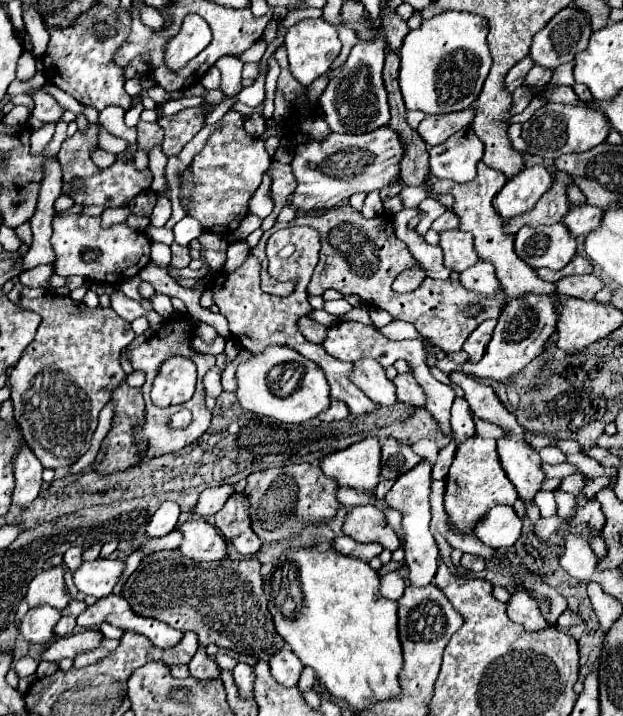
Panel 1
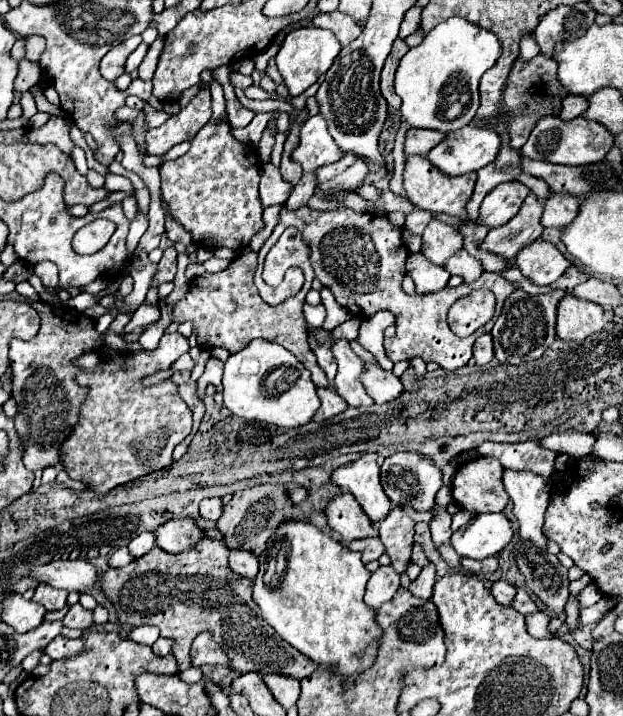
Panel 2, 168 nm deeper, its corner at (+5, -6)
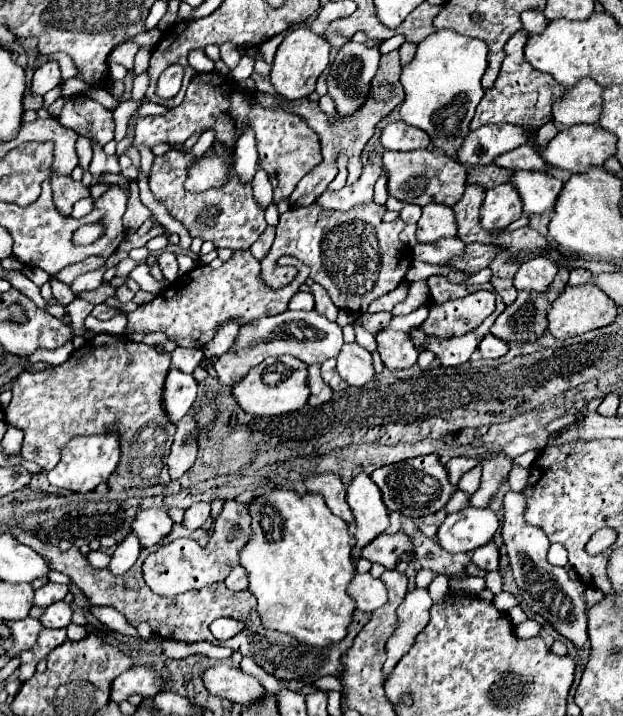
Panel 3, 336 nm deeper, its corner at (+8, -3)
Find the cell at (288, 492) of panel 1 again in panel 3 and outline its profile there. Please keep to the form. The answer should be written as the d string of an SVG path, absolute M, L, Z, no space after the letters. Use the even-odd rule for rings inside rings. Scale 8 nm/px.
M226 501L224 509L216 521L214 535L210 537L206 547L200 547L197 542L189 538L174 539L168 545L162 545L158 551L146 557L142 571L146 585L166 597L174 597L192 589L200 589L204 585L212 585L218 581L224 581L228 573L238 565L240 549L244 547L244 541L250 537L250 519L248 519L248 505Z

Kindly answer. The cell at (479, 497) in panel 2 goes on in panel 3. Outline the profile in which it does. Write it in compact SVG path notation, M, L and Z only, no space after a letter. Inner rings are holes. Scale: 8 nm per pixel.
M476 465L474 469L470 469L468 473L464 473L462 477L460 477L460 481L458 481L458 487L462 489L462 491L466 491L466 493L474 493L474 491L478 491L478 487L480 487L480 477L482 477L482 465Z

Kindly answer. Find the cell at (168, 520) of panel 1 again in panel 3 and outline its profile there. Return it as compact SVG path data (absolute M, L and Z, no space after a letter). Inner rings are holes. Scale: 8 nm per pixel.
M128 535L118 547L116 551L112 553L112 559L110 559L110 565L108 565L108 571L114 573L114 575L124 575L138 559L140 555L140 541L136 539L136 535Z

